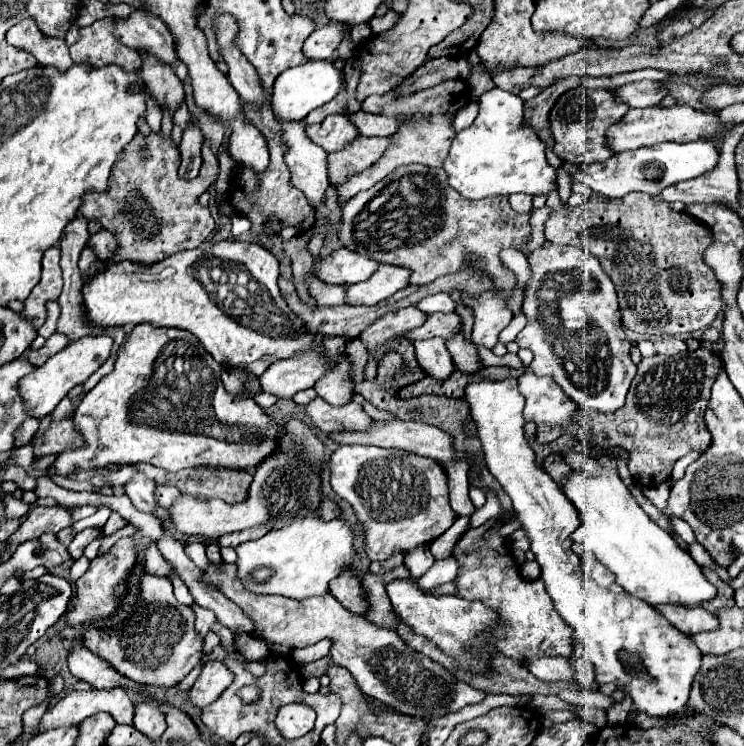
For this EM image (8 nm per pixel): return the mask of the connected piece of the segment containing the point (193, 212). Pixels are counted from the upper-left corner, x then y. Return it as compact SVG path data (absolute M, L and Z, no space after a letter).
M138 134L114 166L108 192L86 194L80 214L86 220L94 218L102 222L106 230L116 234L120 242L120 250L114 258L116 262L136 260L142 264L152 264L180 250L198 248L214 230L210 210L198 206L198 196L206 192L218 176L218 160L210 152L208 142L202 144L202 160L204 164L198 178L182 180L178 178L180 152L172 146L172 140L162 140L158 134L150 134L148 138Z

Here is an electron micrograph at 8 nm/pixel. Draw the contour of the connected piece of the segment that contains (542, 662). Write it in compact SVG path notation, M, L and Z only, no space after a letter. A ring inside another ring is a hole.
M544 656L544 658L530 660L525 665L538 680L544 680L544 682L573 680L574 672L569 659L563 657Z

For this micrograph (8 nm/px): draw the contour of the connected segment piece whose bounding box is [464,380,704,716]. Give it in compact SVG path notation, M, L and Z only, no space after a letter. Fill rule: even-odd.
M500 380L500 382L472 382L464 390L464 398L470 406L470 416L478 424L478 440L482 442L484 454L486 454L486 466L490 474L502 484L504 492L512 500L512 508L518 514L518 520L522 522L522 528L526 530L526 536L530 540L530 550L536 556L536 562L542 568L542 580L546 584L546 592L554 600L554 606L558 614L574 628L574 636L584 646L584 658L588 658L596 668L596 684L614 684L616 690L628 694L632 698L632 704L638 712L644 712L648 716L670 716L680 710L684 710L690 688L694 682L696 672L702 666L702 650L696 646L696 642L680 632L676 626L672 626L654 606L648 602L628 594L622 586L608 586L600 588L596 586L586 574L580 572L578 556L572 550L572 532L578 526L578 514L572 502L564 496L564 492L556 486L556 482L544 472L544 468L536 466L534 452L526 442L524 436L524 398L518 392L518 380Z

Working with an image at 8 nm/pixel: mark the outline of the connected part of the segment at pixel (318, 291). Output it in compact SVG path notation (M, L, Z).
M316 276L310 280L310 294L320 306L346 306L344 290L340 290L340 286L320 286L320 282L316 282Z

